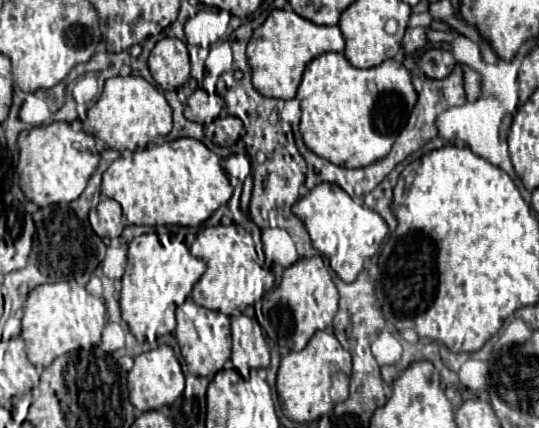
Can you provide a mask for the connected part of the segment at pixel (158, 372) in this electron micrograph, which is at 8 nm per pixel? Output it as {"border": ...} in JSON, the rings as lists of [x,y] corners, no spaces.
{"border":[[[160,345],[154,351],[138,355],[134,359],[132,371],[128,373],[128,389],[130,389],[132,405],[140,411],[152,411],[152,409],[172,405],[184,391],[184,375],[174,355],[174,349],[168,345]]]}

